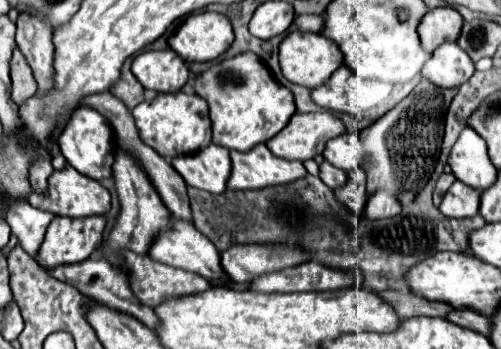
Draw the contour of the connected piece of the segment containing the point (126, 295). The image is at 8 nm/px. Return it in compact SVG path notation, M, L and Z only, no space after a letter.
M88 258L88 260L80 262L80 264L60 264L60 268L48 268L48 274L52 274L56 280L62 280L62 282L78 288L84 296L90 296L90 298L94 298L96 302L100 302L100 304L116 310L116 312L124 312L124 314L128 314L128 316L134 316L136 320L140 320L144 326L148 326L148 328L152 328L152 330L154 330L156 324L160 322L152 308L144 308L144 306L140 304L140 300L136 300L136 296L134 296L132 290L130 290L128 276L126 276L120 268L116 268L116 266L112 266L110 262L106 262L104 258L102 258L102 260Z

